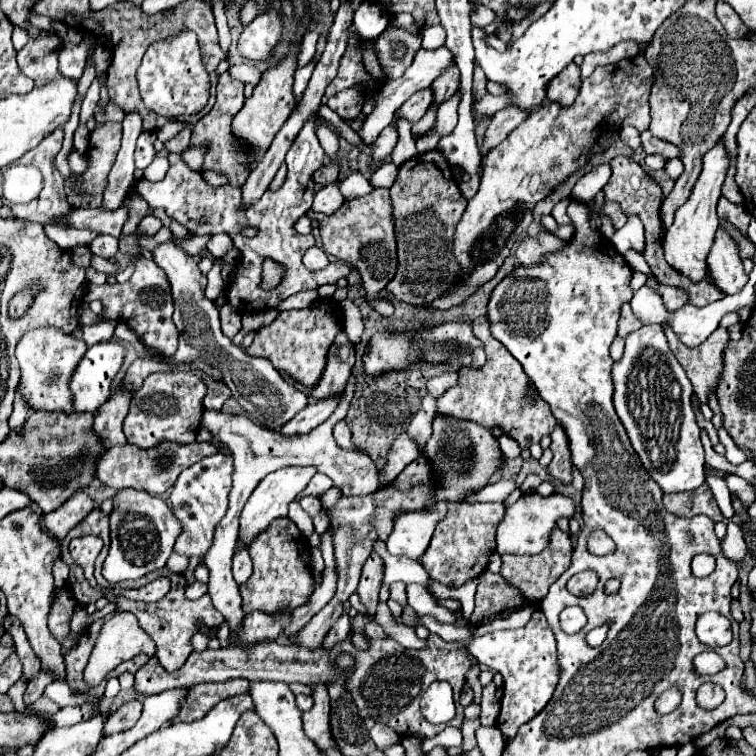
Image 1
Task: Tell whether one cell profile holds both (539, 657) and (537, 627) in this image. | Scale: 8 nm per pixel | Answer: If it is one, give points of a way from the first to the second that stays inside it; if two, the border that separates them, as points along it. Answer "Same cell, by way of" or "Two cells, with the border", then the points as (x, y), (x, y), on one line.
Same cell, by way of (540, 642)

